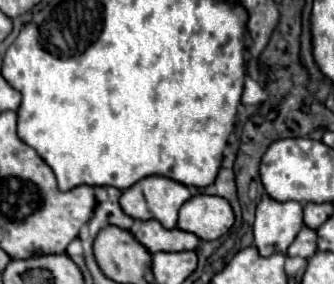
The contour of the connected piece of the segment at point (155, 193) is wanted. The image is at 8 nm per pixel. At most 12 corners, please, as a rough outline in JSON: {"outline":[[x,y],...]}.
{"outline":[[148,176],[120,196],[136,220],[174,228],[192,192]]}

